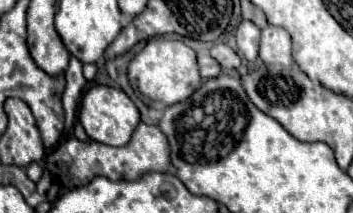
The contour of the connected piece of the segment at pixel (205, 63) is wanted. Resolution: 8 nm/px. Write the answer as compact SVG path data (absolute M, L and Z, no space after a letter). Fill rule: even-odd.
M197 53L197 65L199 65L199 73L203 79L217 77L221 73L219 63L209 53Z

